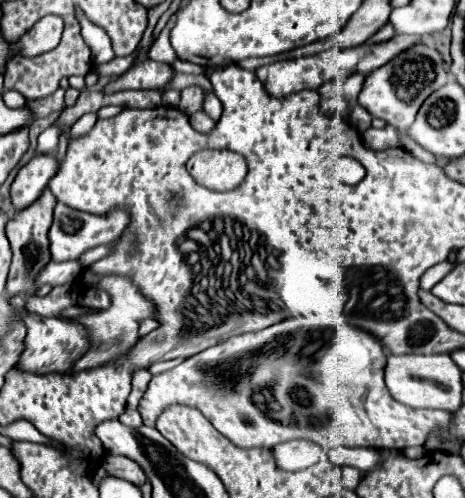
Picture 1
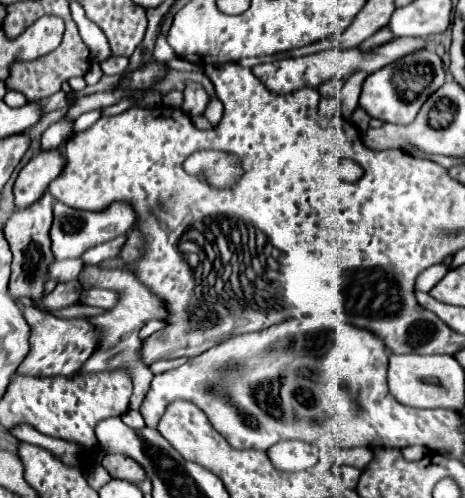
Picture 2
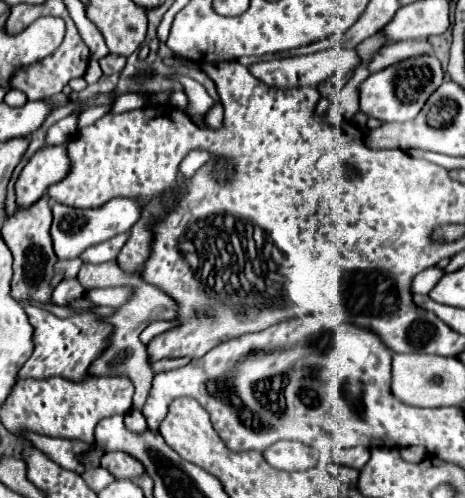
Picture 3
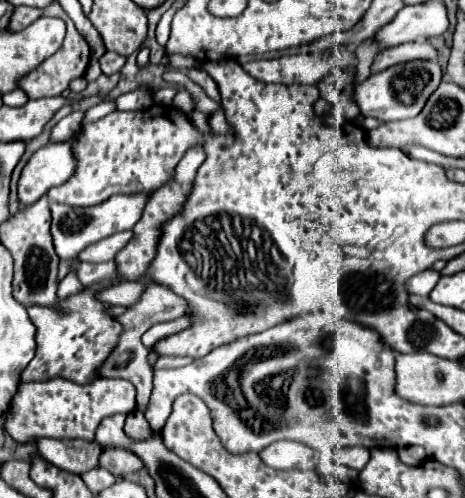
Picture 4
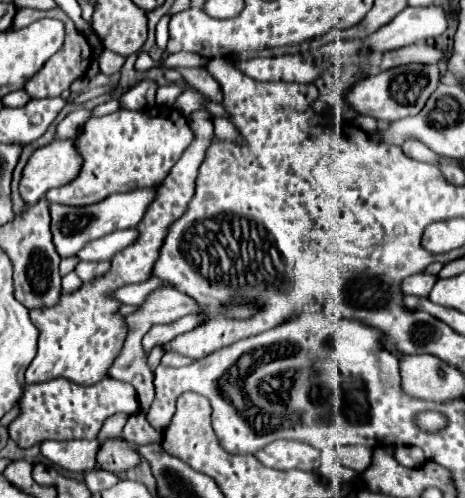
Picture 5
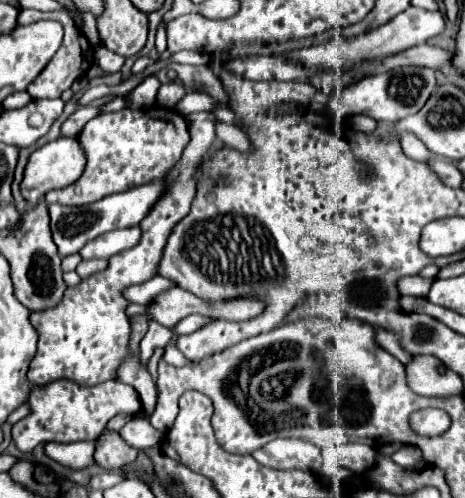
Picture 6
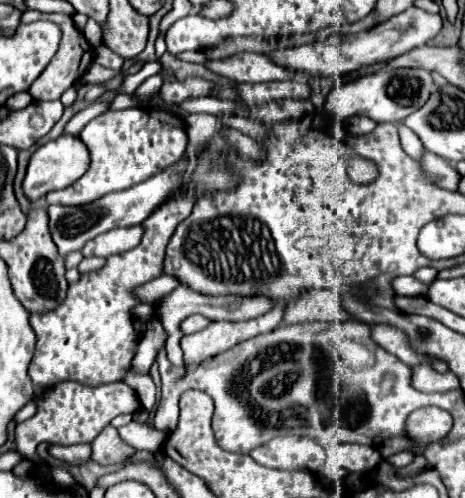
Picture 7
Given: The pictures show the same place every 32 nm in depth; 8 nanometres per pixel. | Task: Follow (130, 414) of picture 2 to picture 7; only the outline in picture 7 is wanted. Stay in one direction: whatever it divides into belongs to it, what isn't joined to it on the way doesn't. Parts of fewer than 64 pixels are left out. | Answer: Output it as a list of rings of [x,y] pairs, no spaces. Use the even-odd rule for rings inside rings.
[[[132,420],[128,426],[120,427],[118,433],[122,440],[137,450],[156,451],[164,442],[165,433],[152,428],[149,423],[140,424]]]

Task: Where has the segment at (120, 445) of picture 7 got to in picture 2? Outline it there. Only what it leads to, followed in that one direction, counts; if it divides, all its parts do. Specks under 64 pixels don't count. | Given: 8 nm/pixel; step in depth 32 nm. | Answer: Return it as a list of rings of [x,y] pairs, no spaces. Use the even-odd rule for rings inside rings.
[[[106,454],[102,458],[102,466],[108,470],[108,474],[112,478],[120,478],[120,480],[128,480],[128,482],[142,482],[146,478],[146,472],[142,470],[142,466],[138,462],[134,462],[128,456],[122,454]]]

